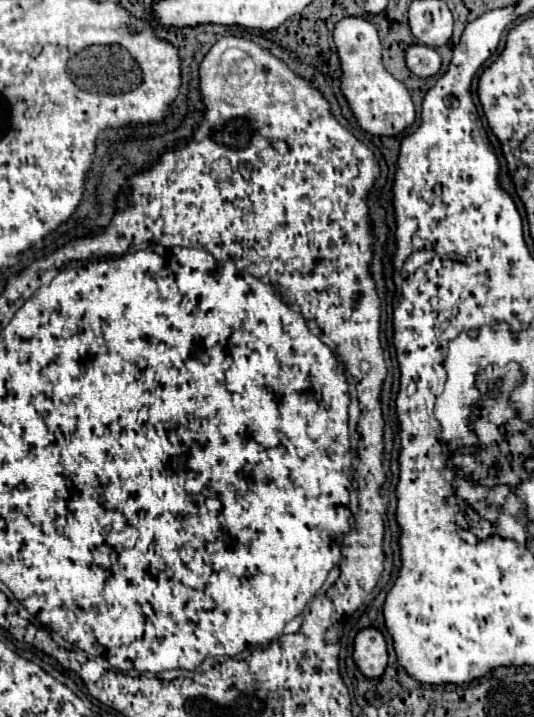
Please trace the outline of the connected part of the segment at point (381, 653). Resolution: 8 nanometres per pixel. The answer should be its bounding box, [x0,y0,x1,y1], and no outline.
[353,627,387,679]

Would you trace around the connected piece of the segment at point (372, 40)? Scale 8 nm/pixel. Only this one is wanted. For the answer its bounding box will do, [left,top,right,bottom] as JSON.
[333,17,415,135]

